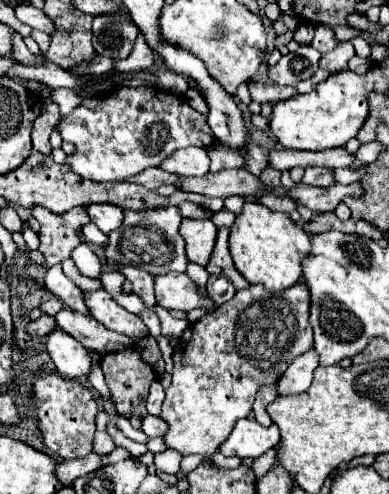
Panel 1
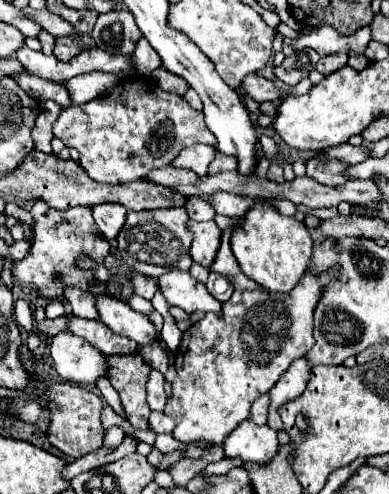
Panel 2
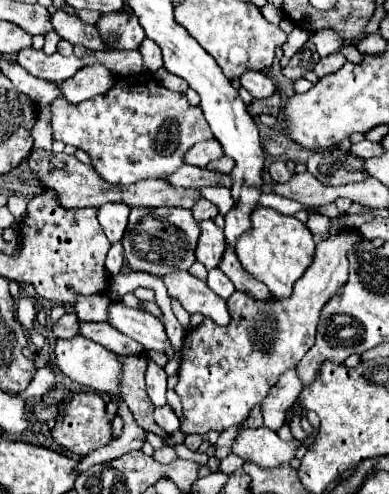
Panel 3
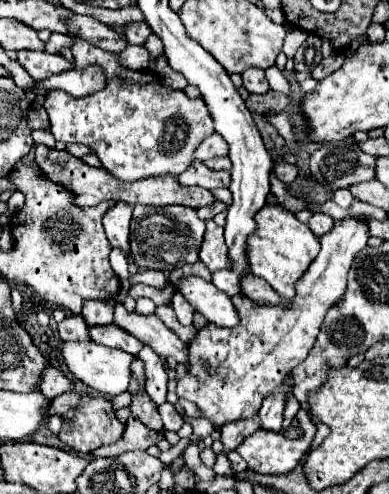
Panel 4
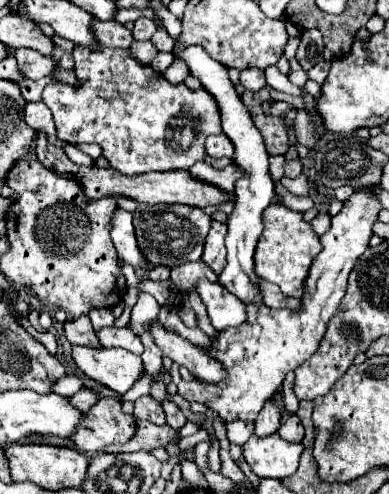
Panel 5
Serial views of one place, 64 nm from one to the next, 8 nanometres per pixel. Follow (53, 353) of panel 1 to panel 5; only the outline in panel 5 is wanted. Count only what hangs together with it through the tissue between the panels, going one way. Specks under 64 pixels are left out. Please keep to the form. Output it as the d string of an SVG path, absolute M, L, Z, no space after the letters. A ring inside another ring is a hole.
M72 346L70 356L86 378L118 394L128 392L132 384L144 374L140 356L122 348Z

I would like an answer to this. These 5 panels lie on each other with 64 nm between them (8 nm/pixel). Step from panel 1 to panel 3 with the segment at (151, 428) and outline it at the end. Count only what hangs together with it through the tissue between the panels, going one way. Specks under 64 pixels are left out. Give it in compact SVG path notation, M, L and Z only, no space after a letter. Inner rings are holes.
M166 404L164 408L156 408L154 410L154 422L164 430L164 432L168 432L168 434L172 434L172 432L176 432L178 430L178 422L180 420L176 420L176 414L172 412L172 408Z

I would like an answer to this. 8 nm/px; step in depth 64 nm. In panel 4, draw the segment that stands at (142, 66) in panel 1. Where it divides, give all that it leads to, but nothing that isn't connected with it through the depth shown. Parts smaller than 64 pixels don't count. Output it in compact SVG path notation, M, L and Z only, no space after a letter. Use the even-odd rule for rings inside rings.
M148 36L148 40L144 42L144 48L146 48L148 54L150 54L150 62L156 60L156 58L164 52L164 48L160 48L160 40L156 40L156 36Z

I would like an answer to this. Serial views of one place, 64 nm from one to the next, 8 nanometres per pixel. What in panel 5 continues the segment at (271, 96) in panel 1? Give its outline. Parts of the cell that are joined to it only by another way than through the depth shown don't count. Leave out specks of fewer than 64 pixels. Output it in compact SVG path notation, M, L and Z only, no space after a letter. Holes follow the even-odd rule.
M246 68L242 74L240 74L240 84L250 90L250 92L258 92L266 86L266 80L264 80L264 70L260 68Z

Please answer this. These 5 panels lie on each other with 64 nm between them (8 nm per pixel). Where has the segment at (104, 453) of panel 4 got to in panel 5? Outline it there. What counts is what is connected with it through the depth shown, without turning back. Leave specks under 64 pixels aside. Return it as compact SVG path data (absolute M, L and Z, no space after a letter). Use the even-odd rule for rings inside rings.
M136 420L136 432L126 444L112 444L110 448L104 448L104 452L118 454L118 452L138 452L138 450L154 450L160 446L166 446L168 442L178 444L178 432L168 426L156 426L148 424L144 420Z

